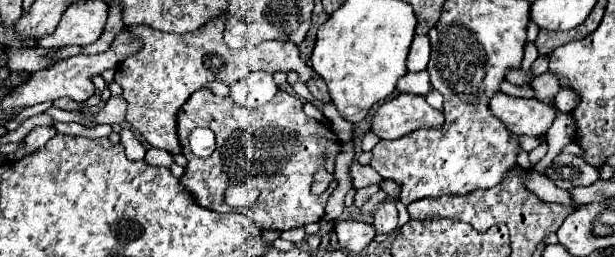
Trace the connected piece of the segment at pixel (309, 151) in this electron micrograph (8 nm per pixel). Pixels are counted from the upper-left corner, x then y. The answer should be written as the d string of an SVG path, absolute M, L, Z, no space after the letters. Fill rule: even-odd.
M198 89L178 113L178 137L182 139L182 149L188 159L186 173L180 181L202 207L220 213L232 211L232 207L224 203L226 189L244 181L258 185L258 229L286 231L320 221L324 217L326 201L338 185L333 180L324 193L312 193L312 179L320 167L334 172L334 159L340 153L340 141L328 125L306 117L302 111L302 99L286 89L280 89L270 103L256 109L236 105L230 97L218 97L208 89ZM196 127L208 127L216 135L216 149L206 159L196 157L188 145L188 135Z

